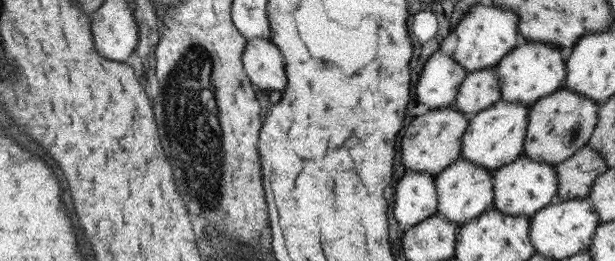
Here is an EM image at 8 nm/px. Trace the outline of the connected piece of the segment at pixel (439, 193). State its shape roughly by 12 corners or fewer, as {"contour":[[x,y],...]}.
{"contour":[[460,157],[434,177],[435,213],[460,226],[492,206],[492,173]]}

